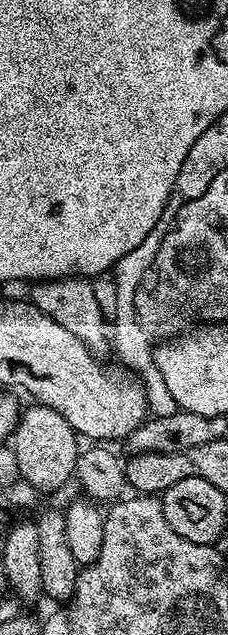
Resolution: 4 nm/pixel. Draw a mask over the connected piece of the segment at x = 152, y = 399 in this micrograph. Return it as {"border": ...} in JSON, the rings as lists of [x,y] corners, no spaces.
{"border":[[[175,191],[167,200],[167,206],[163,210],[162,218],[154,230],[142,240],[140,245],[130,250],[129,254],[124,254],[122,258],[113,265],[112,277],[116,286],[117,309],[116,318],[110,328],[110,345],[114,356],[135,374],[137,380],[143,386],[144,396],[147,399],[148,411],[151,415],[165,417],[179,411],[177,403],[171,397],[170,392],[166,390],[166,382],[163,381],[162,374],[159,373],[157,363],[153,360],[152,338],[142,330],[138,322],[136,307],[134,306],[134,295],[137,294],[138,286],[141,285],[142,278],[150,266],[153,265],[154,257],[158,254],[158,249],[162,244],[162,238],[168,232],[168,229],[176,223],[177,215],[180,213],[181,206],[186,201],[182,198],[180,192]]]}

